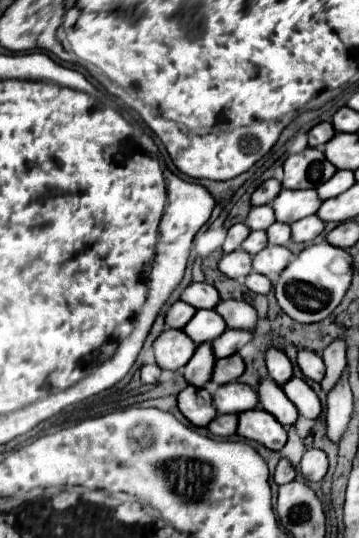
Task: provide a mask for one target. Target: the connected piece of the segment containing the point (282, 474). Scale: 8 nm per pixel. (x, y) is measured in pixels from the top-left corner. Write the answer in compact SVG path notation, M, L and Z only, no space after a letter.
M282 458L278 462L276 472L274 472L274 480L276 480L276 484L286 484L286 482L294 480L294 466L286 458Z

